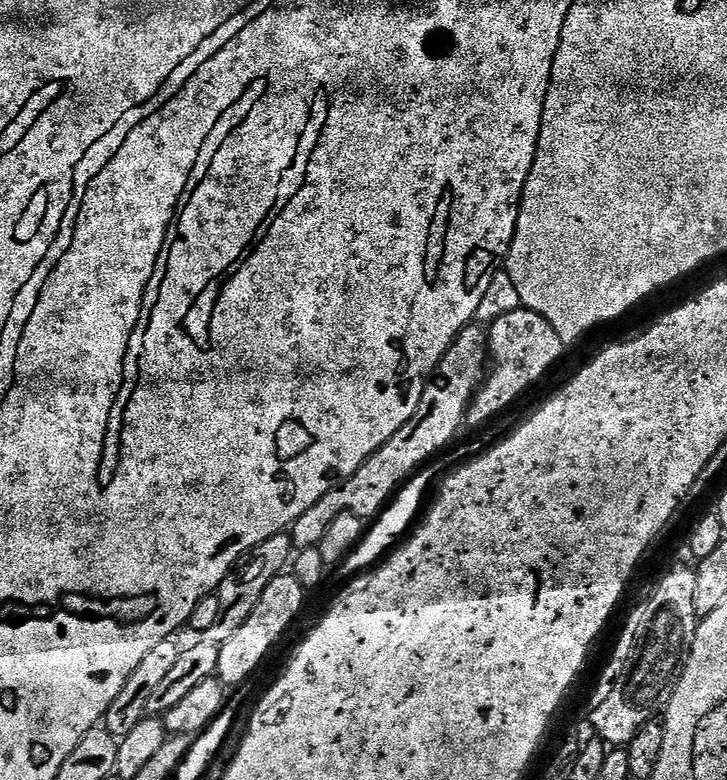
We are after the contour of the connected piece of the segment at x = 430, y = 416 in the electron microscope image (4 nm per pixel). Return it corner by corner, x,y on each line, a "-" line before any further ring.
473,322
462,329
450,350
446,350
435,370
434,379
424,386
422,402
418,402
414,418
410,418
410,422
406,422
406,426
402,426
402,430
398,430
390,442
383,444
350,479
341,480
335,488
318,498
318,502
314,502
302,518
292,523
290,535
297,549
320,545
322,538
326,538
330,522
344,512
353,512
361,518
379,517
401,485
411,477
408,475
415,468
422,467
431,456
438,455
459,434
460,427
465,427
468,410
486,379
486,369
490,364
490,336
478,325

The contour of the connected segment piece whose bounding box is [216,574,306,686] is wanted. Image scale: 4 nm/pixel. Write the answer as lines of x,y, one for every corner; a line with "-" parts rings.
281,574
274,577
270,586
262,590
262,598
258,598
258,606
254,606
254,614
226,638
226,642
220,645
218,654
218,666
216,675
225,686
240,684
248,680
260,668
260,663
272,652
272,647
284,636
284,631
295,622
304,608
304,595
306,589
304,583
295,574

